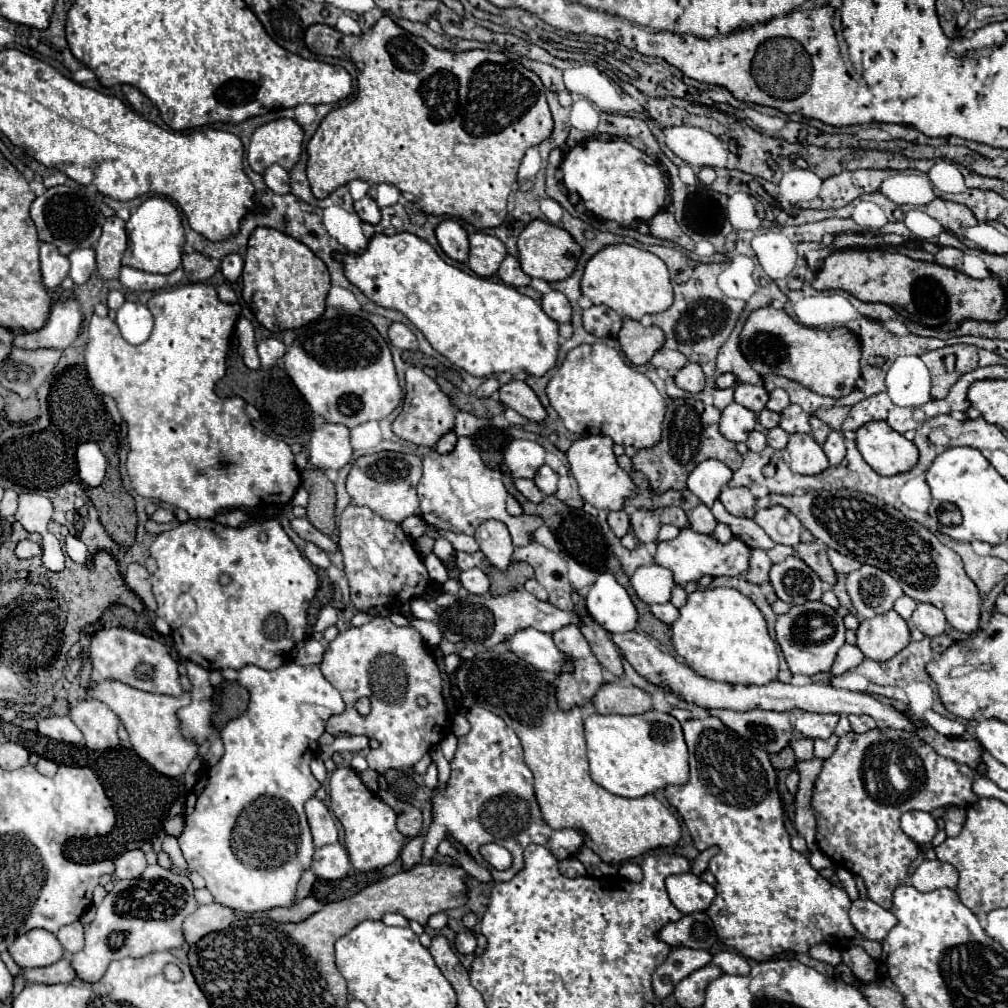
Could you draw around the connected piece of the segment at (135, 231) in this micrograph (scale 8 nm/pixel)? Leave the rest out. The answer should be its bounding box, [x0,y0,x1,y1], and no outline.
[121,196,185,274]

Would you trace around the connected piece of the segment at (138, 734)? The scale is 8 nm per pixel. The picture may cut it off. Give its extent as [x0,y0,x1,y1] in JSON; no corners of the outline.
[87,682,199,778]

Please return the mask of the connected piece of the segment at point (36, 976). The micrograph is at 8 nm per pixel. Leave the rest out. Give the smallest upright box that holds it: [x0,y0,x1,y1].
[23,958,75,984]

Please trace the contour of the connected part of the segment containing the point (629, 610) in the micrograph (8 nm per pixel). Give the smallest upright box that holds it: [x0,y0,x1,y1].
[587,574,637,632]

